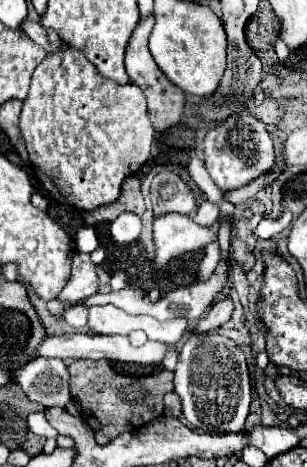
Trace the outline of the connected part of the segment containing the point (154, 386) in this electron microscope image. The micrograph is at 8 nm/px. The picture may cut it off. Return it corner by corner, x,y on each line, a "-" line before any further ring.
77,360
69,366
69,384
71,384
71,396
81,404
81,414
95,432
95,440
99,444
109,444
115,436
121,432
131,432
141,428
143,424
151,422
153,418
159,418
163,414
163,396
173,390
173,372
161,370
149,376
125,376
111,368
107,360

